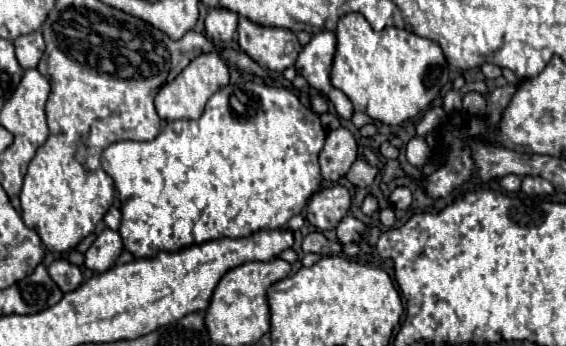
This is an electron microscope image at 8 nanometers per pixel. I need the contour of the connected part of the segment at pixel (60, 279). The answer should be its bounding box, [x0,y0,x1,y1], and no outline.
[49,260,81,292]

